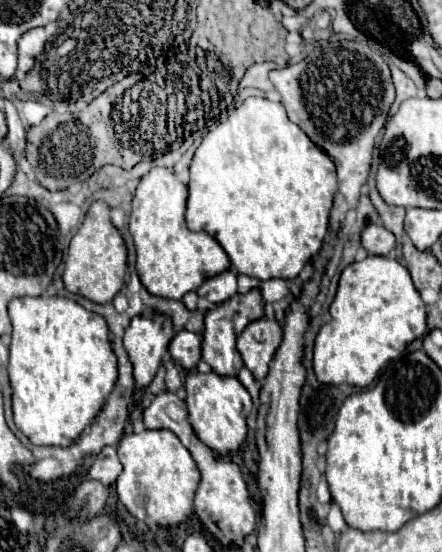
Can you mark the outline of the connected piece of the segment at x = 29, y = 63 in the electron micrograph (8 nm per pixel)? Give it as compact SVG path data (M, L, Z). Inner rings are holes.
M33 28L25 32L19 40L19 70L29 72L35 64L35 56L43 52L43 46L47 42L47 34L43 28Z

